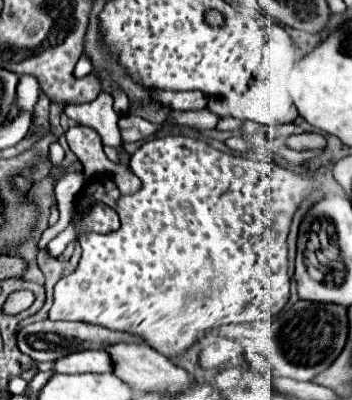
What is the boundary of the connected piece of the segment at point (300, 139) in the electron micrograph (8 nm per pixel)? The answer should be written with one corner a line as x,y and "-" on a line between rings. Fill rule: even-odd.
295,134
285,140
285,144
293,150
321,150
325,148
325,136
323,134

